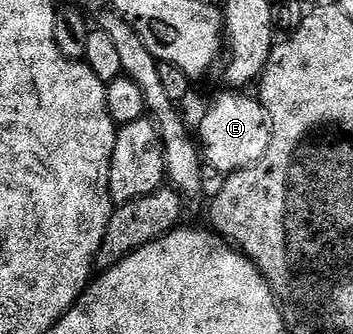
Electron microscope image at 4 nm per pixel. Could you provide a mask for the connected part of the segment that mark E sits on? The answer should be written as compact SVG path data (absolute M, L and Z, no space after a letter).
M229 92L233 94L221 94L205 110L201 118L201 138L199 134L199 149L204 161L219 172L227 176L234 174L236 170L247 168L255 164L267 152L267 144L271 144L271 124L269 114L263 108L263 104L256 97L248 98L245 92Z

